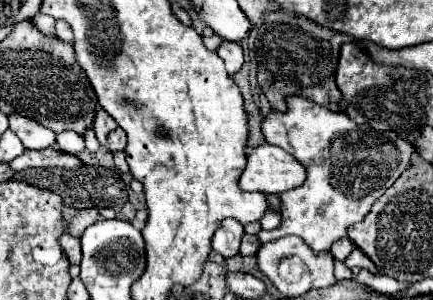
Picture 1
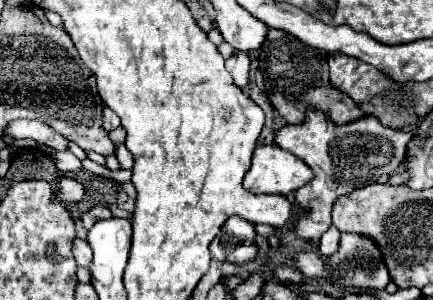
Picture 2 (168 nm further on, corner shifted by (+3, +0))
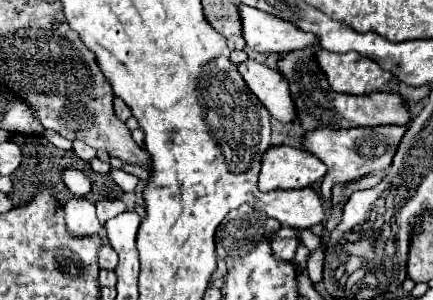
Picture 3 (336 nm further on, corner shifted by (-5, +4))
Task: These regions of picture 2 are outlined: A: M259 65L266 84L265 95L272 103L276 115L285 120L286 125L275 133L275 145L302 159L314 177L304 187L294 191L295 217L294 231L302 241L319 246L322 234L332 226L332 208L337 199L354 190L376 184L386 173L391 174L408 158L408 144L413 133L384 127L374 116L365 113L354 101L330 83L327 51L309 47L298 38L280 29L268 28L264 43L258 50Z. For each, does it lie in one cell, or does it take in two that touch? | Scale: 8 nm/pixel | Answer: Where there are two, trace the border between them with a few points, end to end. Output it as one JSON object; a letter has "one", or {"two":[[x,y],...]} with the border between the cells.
{"A":{"two":[[365,116],[351,121],[334,123],[321,110],[309,107],[301,122],[286,124]]}}

